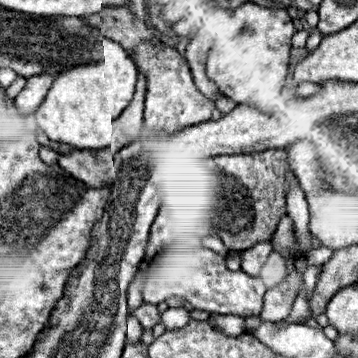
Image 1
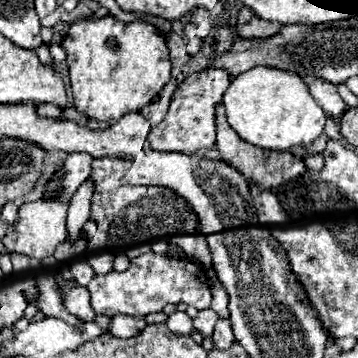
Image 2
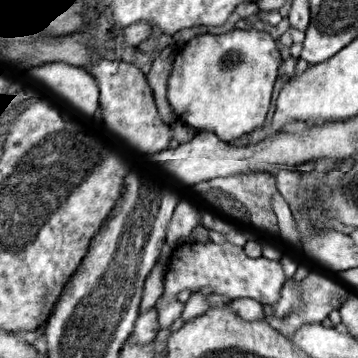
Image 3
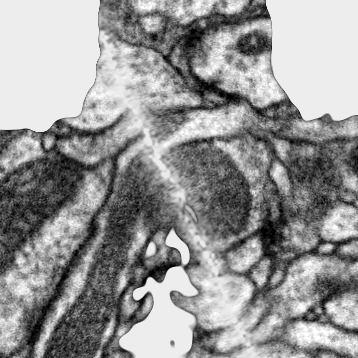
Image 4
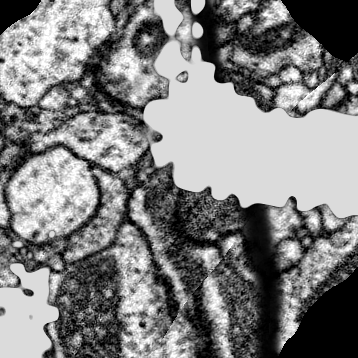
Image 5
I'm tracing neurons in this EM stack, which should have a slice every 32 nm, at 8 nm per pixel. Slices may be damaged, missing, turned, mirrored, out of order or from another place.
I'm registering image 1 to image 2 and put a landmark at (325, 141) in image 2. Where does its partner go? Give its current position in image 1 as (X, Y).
(36, 134)

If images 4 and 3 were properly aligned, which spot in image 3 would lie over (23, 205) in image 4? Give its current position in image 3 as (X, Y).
(47, 179)

